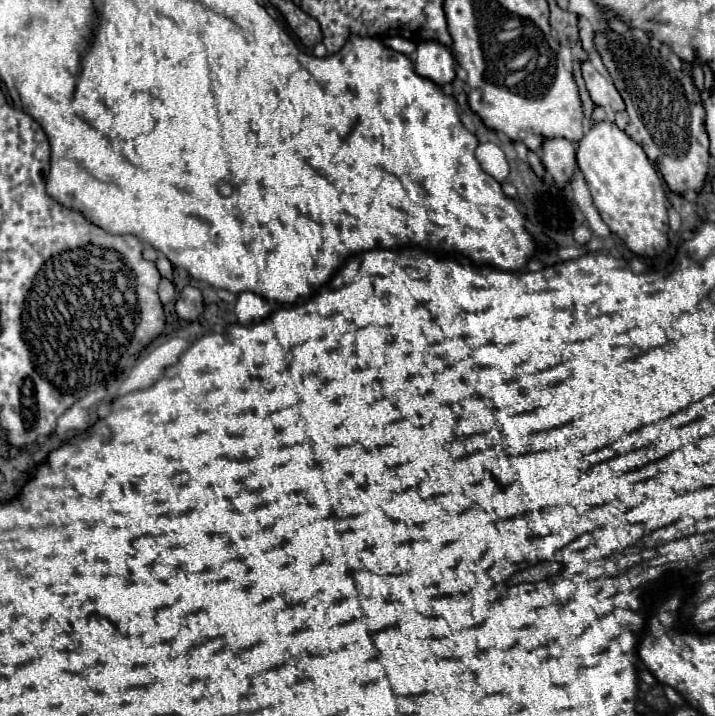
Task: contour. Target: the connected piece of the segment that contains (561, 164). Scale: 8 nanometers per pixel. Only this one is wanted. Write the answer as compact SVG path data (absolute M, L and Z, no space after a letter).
M555 137L543 141L543 157L541 157L547 173L555 179L557 187L563 187L567 181L571 181L573 169L575 169L575 149L571 141Z

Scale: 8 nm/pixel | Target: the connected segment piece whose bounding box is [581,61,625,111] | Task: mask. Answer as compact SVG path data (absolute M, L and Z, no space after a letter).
M585 61L581 63L581 75L585 79L585 85L587 85L587 91L591 95L591 101L599 107L605 107L609 105L613 111L623 111L625 105L623 105L623 99L619 95L619 91L615 89L615 85L611 83L609 77L601 75L591 61Z

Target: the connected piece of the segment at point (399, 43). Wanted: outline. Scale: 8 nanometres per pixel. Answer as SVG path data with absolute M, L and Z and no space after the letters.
M391 37L391 39L385 39L385 41L389 41L389 43L385 43L387 47L395 49L395 51L399 51L399 53L405 53L405 55L411 55L411 53L415 51L415 45L413 45L411 41L403 39L403 37Z

